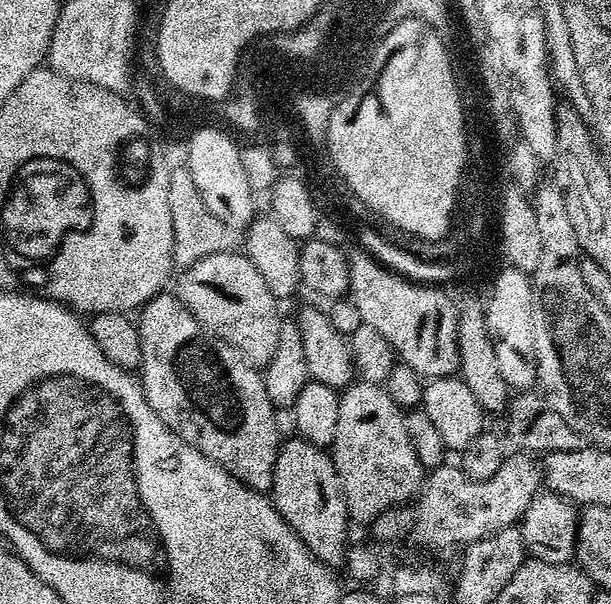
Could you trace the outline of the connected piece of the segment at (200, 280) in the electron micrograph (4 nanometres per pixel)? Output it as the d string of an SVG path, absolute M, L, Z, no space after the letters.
M244 252L207 255L199 263L188 266L181 278L178 276L175 296L191 311L191 315L206 333L230 345L250 365L264 367L269 364L275 347L279 344L279 327L282 314L277 314L278 298L271 295L263 275L255 271L255 263Z

